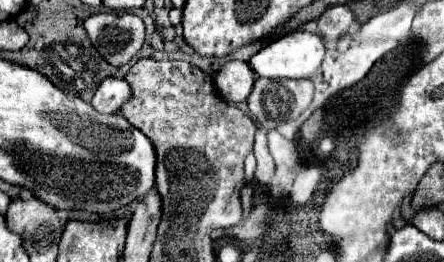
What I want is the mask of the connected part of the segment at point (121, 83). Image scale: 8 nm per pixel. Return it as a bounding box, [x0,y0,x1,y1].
[92,77,130,113]

